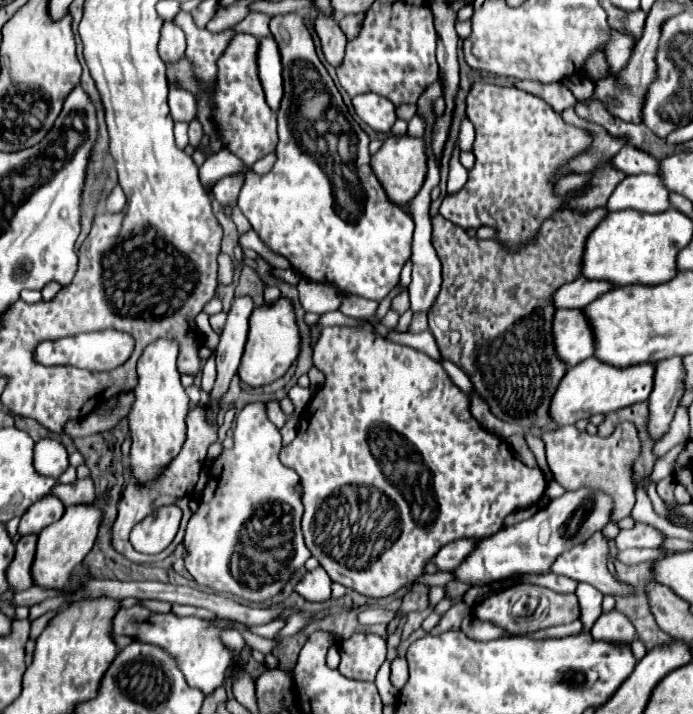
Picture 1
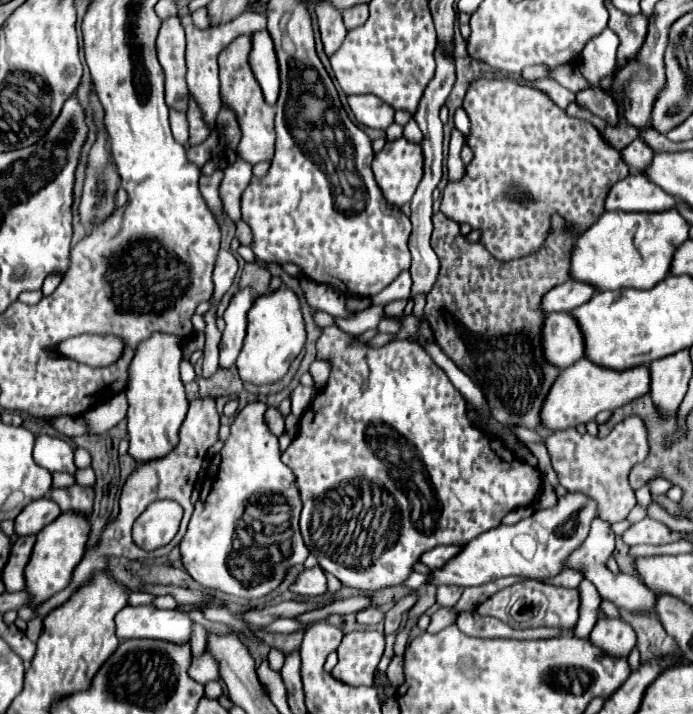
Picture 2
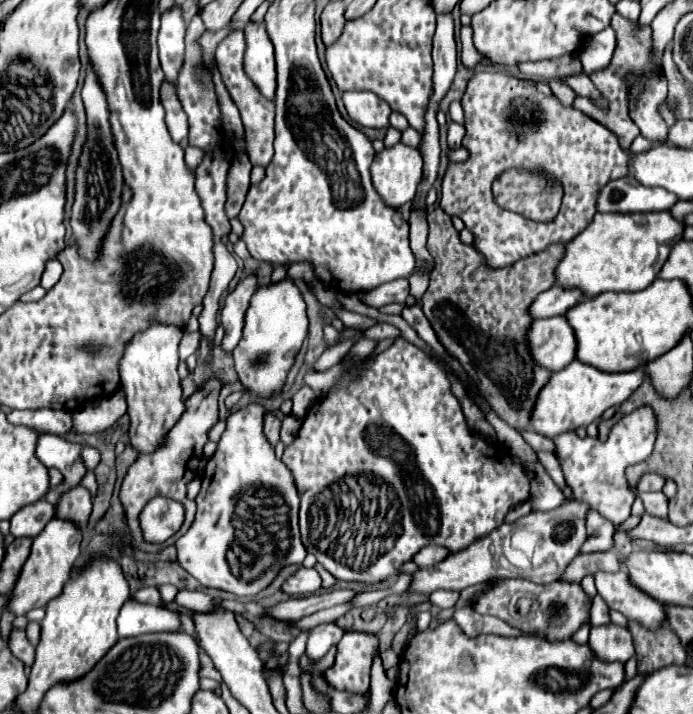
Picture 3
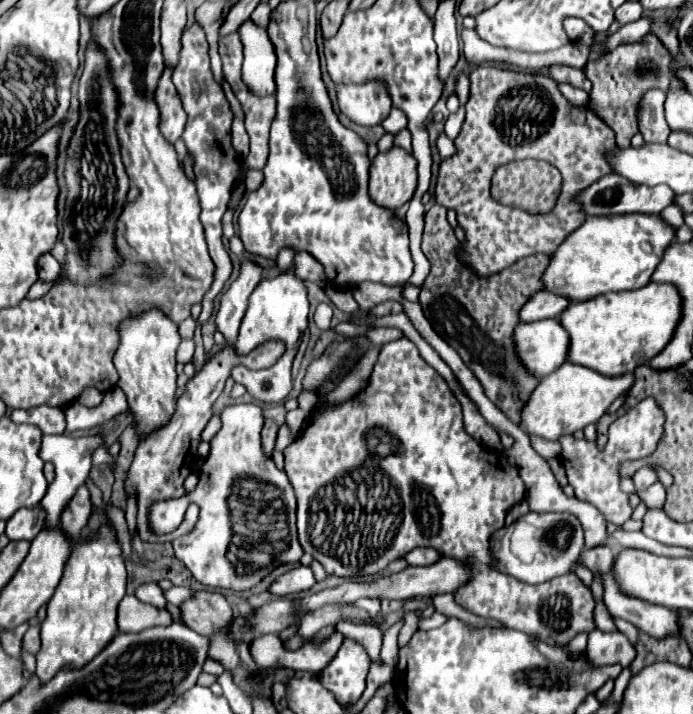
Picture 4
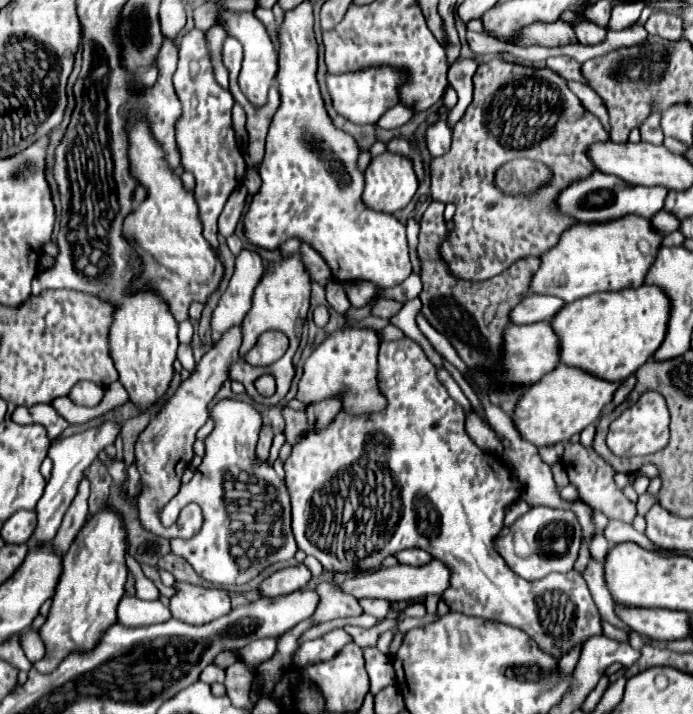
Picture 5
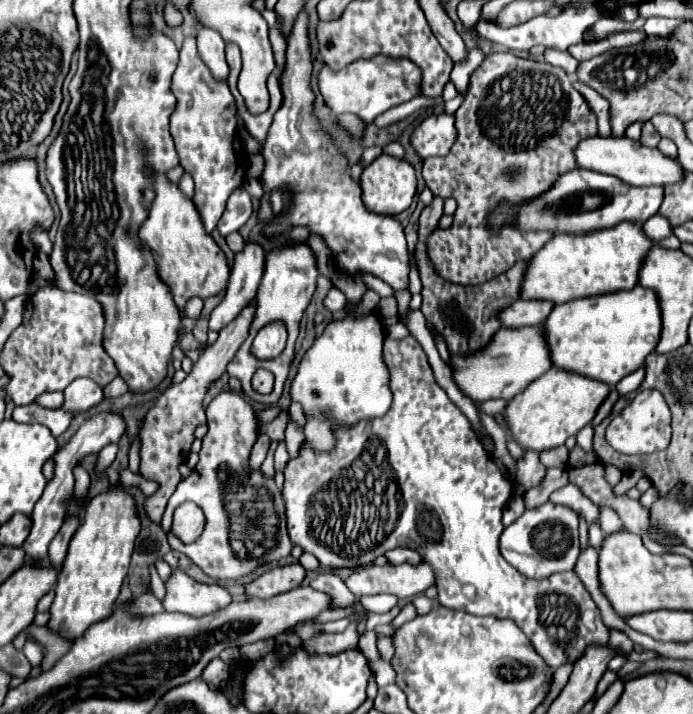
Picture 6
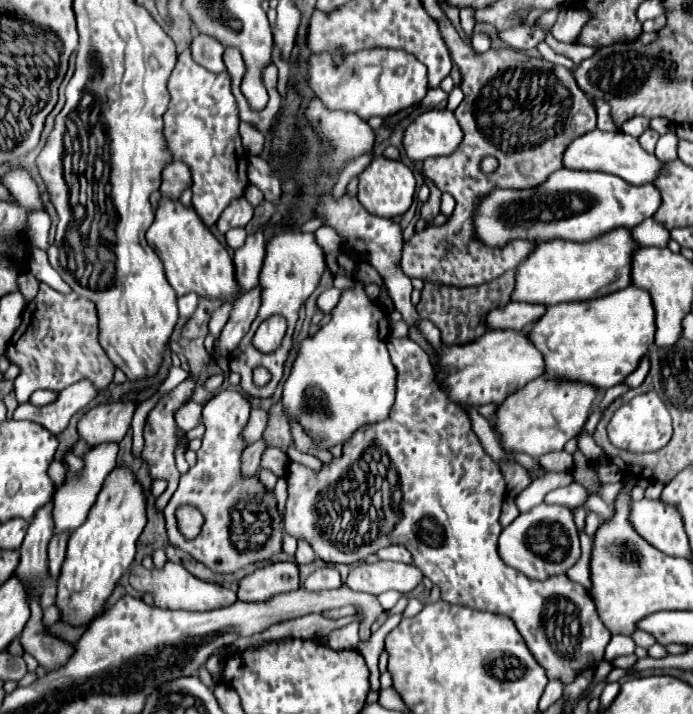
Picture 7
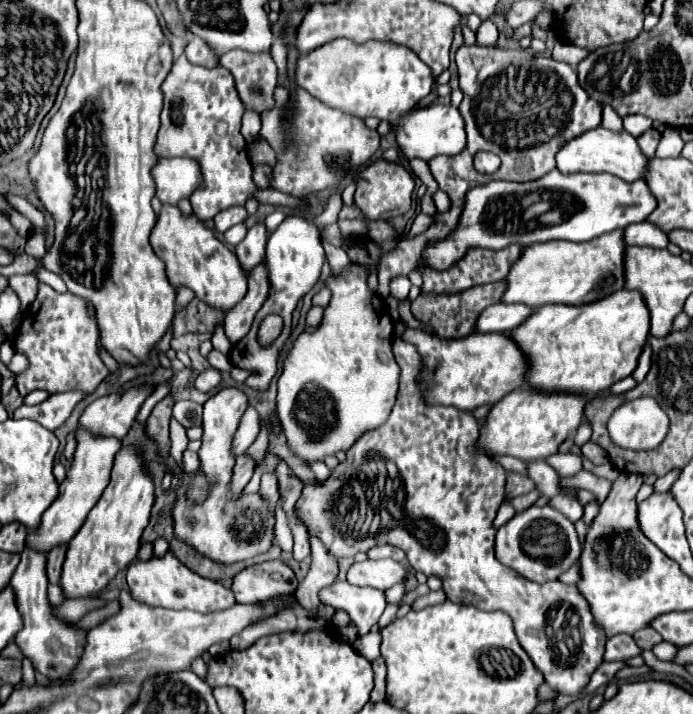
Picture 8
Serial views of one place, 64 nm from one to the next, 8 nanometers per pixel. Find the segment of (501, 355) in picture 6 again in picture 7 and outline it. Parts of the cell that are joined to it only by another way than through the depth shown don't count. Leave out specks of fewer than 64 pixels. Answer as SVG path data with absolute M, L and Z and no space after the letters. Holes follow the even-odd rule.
M490 330L478 340L460 346L442 344L436 348L436 358L440 364L448 364L448 376L440 380L440 388L450 402L460 404L462 408L500 404L504 396L510 396L516 388L522 388L544 372L544 360L526 338L526 332L512 330Z

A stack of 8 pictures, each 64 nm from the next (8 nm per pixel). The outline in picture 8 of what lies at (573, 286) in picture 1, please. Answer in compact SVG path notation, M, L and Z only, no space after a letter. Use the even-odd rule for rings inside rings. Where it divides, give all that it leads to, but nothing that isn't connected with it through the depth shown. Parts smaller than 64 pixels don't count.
M492 304L480 314L474 330L480 334L484 332L508 334L512 328L520 326L530 314L532 310L524 308L524 304Z

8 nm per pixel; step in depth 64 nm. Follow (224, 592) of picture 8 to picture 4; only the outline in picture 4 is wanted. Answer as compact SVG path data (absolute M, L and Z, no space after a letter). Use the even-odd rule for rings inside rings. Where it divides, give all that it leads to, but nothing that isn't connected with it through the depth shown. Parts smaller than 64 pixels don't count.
M194 590L192 596L180 606L180 612L184 624L206 636L214 634L234 618L226 596L208 590Z

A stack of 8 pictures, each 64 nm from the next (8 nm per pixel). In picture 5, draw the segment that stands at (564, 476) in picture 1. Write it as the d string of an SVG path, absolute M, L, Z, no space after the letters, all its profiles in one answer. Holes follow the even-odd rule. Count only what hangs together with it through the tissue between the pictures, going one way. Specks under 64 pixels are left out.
M644 392L636 404L626 408L612 424L608 432L608 448L616 456L646 456L654 454L658 450L664 450L668 444L668 424L670 424L670 412L666 408L664 396L660 392ZM566 442L564 444L566 450L564 450L564 468L568 472L568 478L570 478L570 484L574 484L580 492L580 498L590 504L592 508L598 508L602 510L608 518L616 518L616 520L622 520L626 524L632 524L632 520L636 518L636 504L630 502L620 488L616 488L612 476L614 476L614 470L612 466L608 466L592 448L584 448L582 444L570 444Z

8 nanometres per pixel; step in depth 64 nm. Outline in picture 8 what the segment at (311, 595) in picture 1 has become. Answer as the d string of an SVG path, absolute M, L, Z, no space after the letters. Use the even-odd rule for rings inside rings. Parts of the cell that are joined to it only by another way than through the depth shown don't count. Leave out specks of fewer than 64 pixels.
M270 560L240 570L232 580L232 592L238 604L264 602L276 594L292 594L298 580L282 560Z

